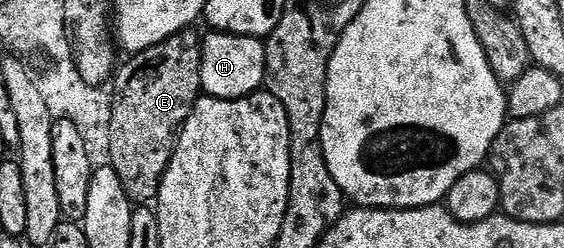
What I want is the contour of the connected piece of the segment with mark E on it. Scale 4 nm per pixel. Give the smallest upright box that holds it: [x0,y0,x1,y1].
[110,28,202,203]

